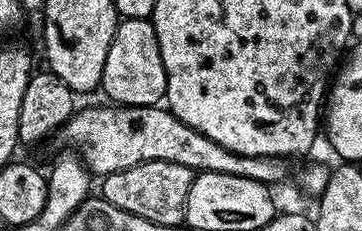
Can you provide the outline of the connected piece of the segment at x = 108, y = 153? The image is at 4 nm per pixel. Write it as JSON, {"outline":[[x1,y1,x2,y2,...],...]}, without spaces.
{"outline":[[111,103,102,104,92,109,80,108,63,124,61,130,61,137,76,149,72,150,88,170,100,178,137,167,137,163,142,161,164,161,181,163,181,167,189,167,199,173,241,175,268,187,278,186,288,180,288,158,237,155,221,147,221,143,213,143,213,139,201,135,201,131,193,131,193,127,181,123,181,119,177,119,177,115,173,115,166,107,116,107]]}

